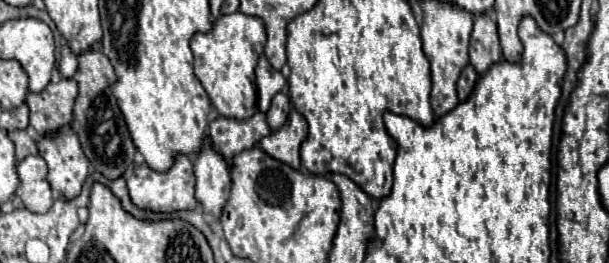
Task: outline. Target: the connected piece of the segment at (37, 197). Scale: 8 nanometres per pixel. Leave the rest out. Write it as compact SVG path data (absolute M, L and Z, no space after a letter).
M28 155L18 163L18 195L24 201L26 209L34 213L46 213L54 203L46 175L48 167L40 155Z

